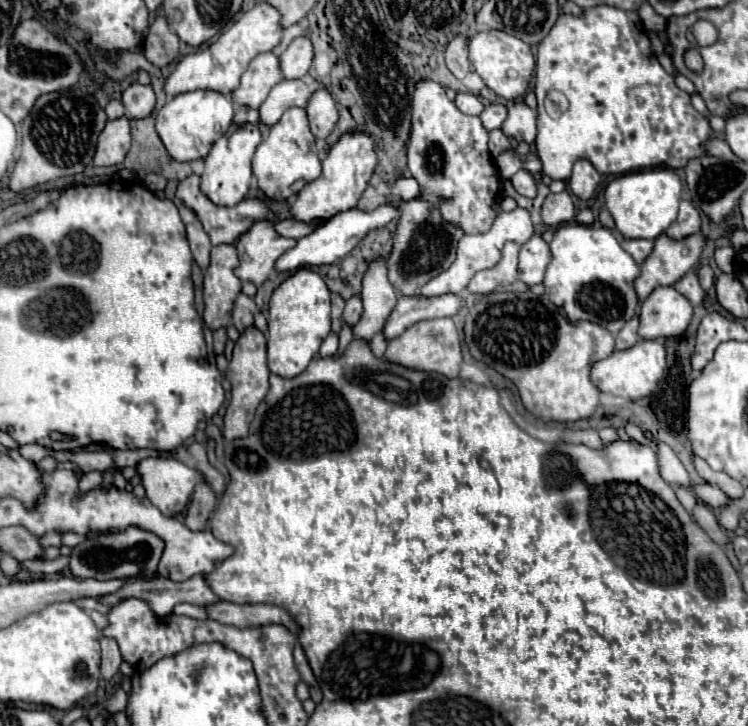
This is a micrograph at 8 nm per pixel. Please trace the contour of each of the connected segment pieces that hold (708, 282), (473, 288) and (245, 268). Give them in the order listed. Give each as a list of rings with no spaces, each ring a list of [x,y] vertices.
[[[700,266],[698,268],[698,278],[700,278],[700,284],[702,284],[704,290],[710,290],[714,286],[714,280],[716,280],[710,266]]]
[[[506,242],[502,248],[502,258],[496,266],[488,270],[480,270],[474,274],[474,278],[468,284],[468,292],[472,294],[490,294],[498,290],[504,284],[512,284],[516,280],[516,266],[518,266],[518,242]]]
[[[272,220],[256,222],[242,238],[238,238],[240,266],[236,270],[242,282],[250,280],[260,286],[274,270],[276,260],[296,244],[294,238],[284,238],[276,232]]]

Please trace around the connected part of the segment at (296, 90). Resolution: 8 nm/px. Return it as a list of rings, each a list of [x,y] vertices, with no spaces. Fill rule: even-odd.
[[[282,80],[278,86],[274,86],[266,98],[266,102],[260,108],[260,122],[266,126],[274,126],[274,122],[280,120],[284,110],[290,106],[306,106],[308,98],[318,90],[324,88],[320,82],[304,84],[302,80]]]

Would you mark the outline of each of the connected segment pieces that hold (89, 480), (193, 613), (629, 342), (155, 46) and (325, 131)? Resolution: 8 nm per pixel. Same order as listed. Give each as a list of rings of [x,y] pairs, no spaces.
[[[92,470],[92,472],[86,472],[80,480],[80,492],[88,492],[88,490],[94,490],[100,482],[102,482],[102,474],[100,470]]]
[[[177,604],[174,607],[173,612],[178,615],[189,616],[198,620],[205,620],[208,618],[204,608],[200,606],[181,606],[180,604]]]
[[[632,318],[618,332],[618,336],[616,336],[616,350],[626,350],[626,348],[634,346],[638,340],[640,340],[640,336],[638,336],[638,318]]]
[[[158,16],[148,28],[148,36],[144,38],[146,58],[158,68],[168,66],[178,56],[178,46],[180,46],[180,40],[176,32],[170,30],[164,16]]]
[[[318,90],[318,94],[314,94],[314,98],[310,98],[306,112],[308,112],[308,118],[310,118],[312,134],[316,138],[326,140],[328,134],[332,132],[332,128],[338,122],[338,108],[336,108],[336,102],[330,96],[330,92]]]

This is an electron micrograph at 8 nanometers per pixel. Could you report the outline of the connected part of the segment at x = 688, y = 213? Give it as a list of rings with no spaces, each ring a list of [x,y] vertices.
[[[682,200],[680,214],[678,214],[676,222],[666,230],[666,234],[670,238],[678,240],[678,238],[686,238],[698,230],[700,230],[700,210],[692,202]]]

